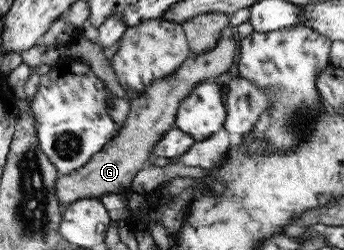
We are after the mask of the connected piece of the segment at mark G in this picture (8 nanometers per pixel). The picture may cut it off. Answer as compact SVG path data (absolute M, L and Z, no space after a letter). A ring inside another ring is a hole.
M232 27L224 28L212 51L204 51L196 57L190 55L172 75L153 81L142 95L131 100L130 112L116 137L97 151L86 165L69 175L60 175L56 180L55 191L59 203L71 204L82 198L100 199L105 194L123 193L130 188L132 179L143 169L155 145L169 129L175 127L180 102L190 95L192 88L202 79L213 80L233 66L238 51L234 33Z

